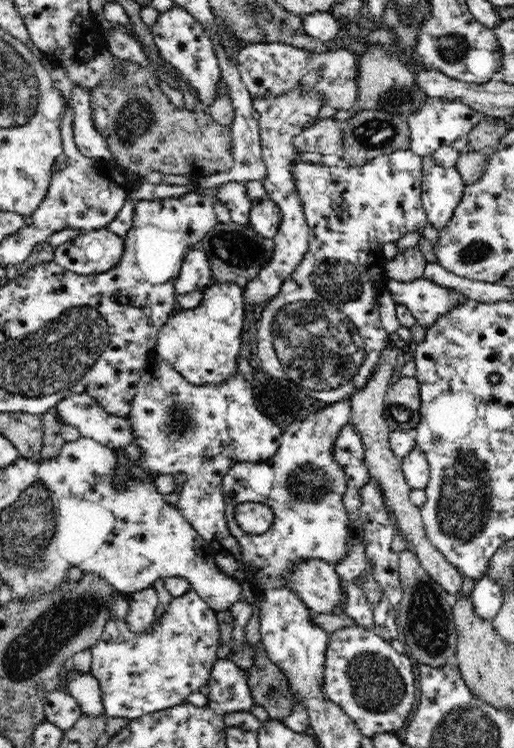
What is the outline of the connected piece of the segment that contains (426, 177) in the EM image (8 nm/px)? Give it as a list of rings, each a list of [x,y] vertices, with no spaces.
[[[431,155],[422,157],[422,170],[421,203],[427,220],[440,232],[450,224],[466,184],[455,166],[444,168]]]

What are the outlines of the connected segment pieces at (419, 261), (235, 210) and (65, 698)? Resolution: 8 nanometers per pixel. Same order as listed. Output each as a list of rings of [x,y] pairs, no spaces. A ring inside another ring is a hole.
[[[415,246],[402,252],[395,260],[385,260],[382,263],[383,277],[403,283],[410,282],[424,276],[427,264],[426,258]]]
[[[240,182],[223,183],[218,187],[215,198],[228,208],[234,222],[251,227],[249,222],[251,200],[248,198],[245,185]]]
[[[60,687],[49,694],[45,700],[45,719],[66,732],[83,716],[77,700]]]

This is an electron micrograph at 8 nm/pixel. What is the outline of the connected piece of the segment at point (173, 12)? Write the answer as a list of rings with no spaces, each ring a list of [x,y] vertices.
[[[175,5],[166,12],[159,12],[156,24],[150,28],[155,45],[161,58],[176,69],[190,85],[196,89],[198,104],[210,106],[217,98],[217,84],[221,78],[221,67],[218,64],[216,50],[213,48],[212,37],[206,28],[185,8]]]

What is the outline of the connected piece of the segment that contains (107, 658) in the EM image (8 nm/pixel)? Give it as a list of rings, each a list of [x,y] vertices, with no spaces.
[[[190,589],[186,594],[182,596],[173,597],[169,604],[165,606],[165,612],[162,616],[154,619],[153,625],[146,629],[144,632],[136,633],[126,625],[123,619],[110,619],[108,624],[104,627],[103,633],[100,635],[99,641],[91,648],[92,660],[91,669],[89,673],[98,680],[98,686],[100,686],[100,693],[102,693],[102,703],[105,715],[113,718],[127,718],[138,719],[140,716],[150,715],[154,712],[166,710],[168,708],[176,707],[178,704],[186,702],[186,697],[192,692],[199,692],[199,688],[202,688],[205,684],[209,683],[212,668],[214,663],[218,660],[216,652],[218,647],[221,646],[220,642],[220,628],[216,622],[216,613],[214,609],[208,606],[208,603],[194,590]]]

